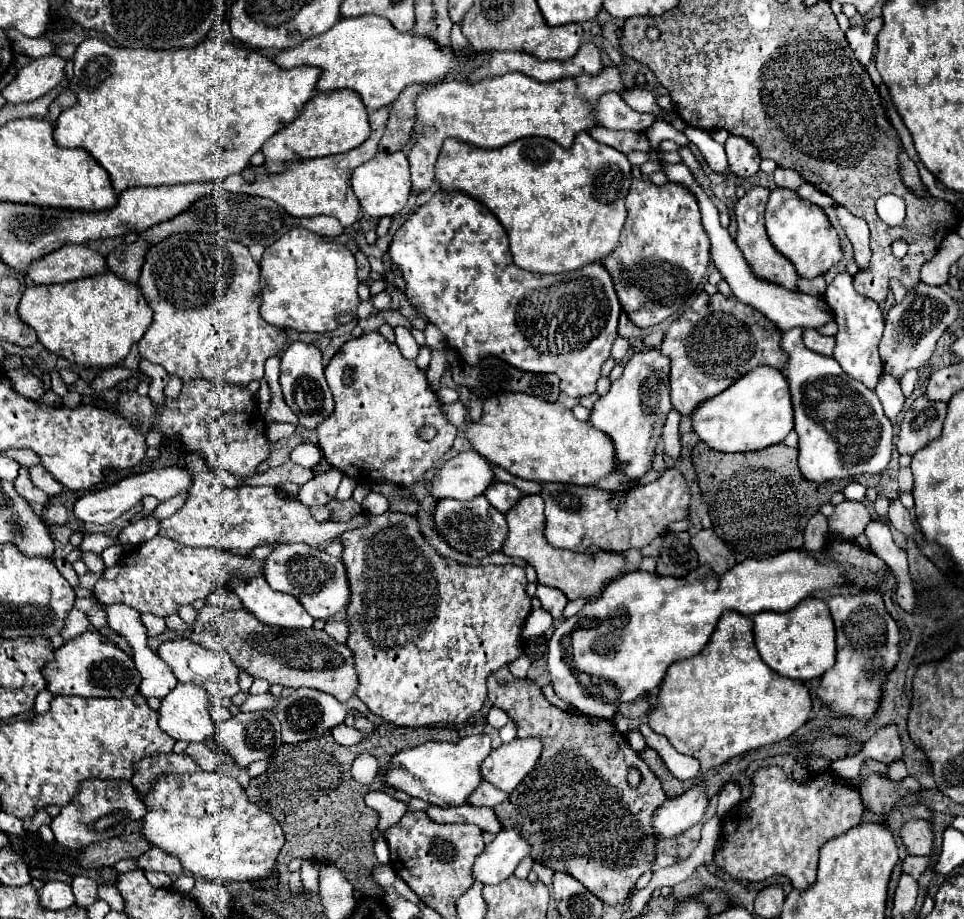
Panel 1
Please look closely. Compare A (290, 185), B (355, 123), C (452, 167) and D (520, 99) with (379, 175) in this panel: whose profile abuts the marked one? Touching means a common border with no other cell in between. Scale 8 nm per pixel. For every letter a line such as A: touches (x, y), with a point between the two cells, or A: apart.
A: touches (351, 182)
B: apart
C: apart
D: touches (409, 173)

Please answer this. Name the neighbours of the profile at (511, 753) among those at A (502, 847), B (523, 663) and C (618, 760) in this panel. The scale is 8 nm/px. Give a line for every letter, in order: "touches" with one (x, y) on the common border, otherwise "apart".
A: apart
B: apart
C: touches (535, 763)

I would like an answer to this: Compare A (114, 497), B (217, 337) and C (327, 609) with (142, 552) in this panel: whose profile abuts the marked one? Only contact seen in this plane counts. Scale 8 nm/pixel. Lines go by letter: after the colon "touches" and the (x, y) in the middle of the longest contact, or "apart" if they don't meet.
A: apart
B: apart
C: touches (262, 567)

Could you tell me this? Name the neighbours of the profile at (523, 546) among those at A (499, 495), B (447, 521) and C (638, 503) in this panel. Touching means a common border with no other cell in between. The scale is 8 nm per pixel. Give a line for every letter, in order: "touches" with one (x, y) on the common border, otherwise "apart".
A: touches (513, 505)
B: touches (506, 532)
C: touches (566, 548)

